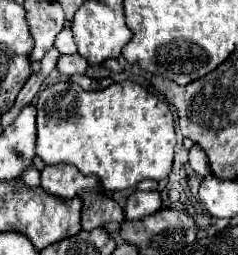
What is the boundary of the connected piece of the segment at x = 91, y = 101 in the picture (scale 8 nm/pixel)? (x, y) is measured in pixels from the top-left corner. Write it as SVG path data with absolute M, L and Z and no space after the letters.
M123 80L105 90L85 92L71 82L57 82L37 98L37 156L45 164L73 164L81 174L99 178L105 192L135 188L141 180L165 180L175 154L175 120L161 98Z

